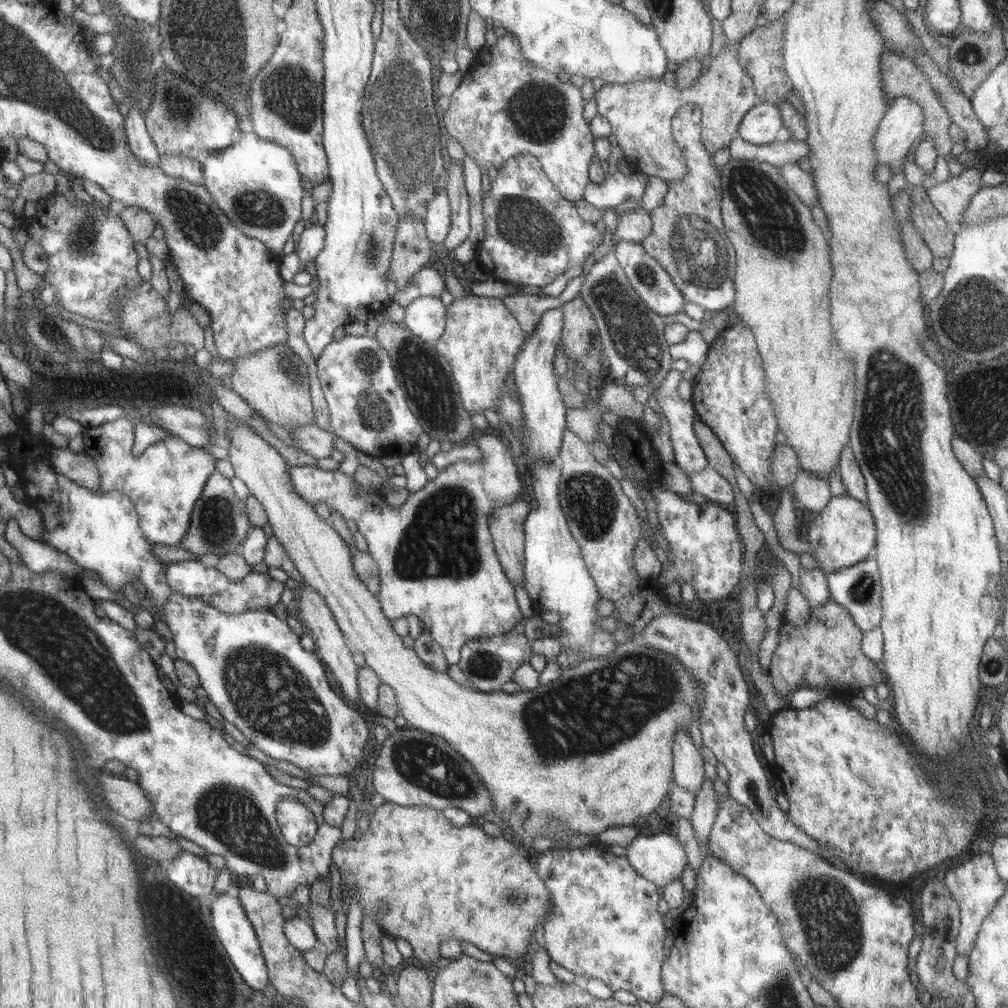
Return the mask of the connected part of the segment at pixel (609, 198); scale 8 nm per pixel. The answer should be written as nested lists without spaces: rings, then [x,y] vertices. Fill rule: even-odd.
[[[612,169],[601,183],[590,182],[585,188],[584,198],[598,210],[621,208],[626,198],[635,201],[642,199],[644,189],[648,186],[648,177],[643,172],[627,176]]]

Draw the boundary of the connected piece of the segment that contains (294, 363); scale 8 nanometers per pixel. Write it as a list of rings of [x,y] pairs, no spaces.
[[[286,342],[248,356],[241,356],[231,362],[233,374],[227,379],[226,385],[236,391],[268,422],[278,424],[287,431],[301,425],[316,424],[314,408],[310,402],[307,364]]]

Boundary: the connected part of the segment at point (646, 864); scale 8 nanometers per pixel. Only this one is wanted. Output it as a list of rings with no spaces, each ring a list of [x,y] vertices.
[[[672,834],[640,836],[630,846],[626,846],[625,857],[642,876],[647,877],[654,884],[661,885],[662,888],[668,887],[674,879],[681,878],[682,872],[688,864],[684,847],[678,841],[678,837],[676,838]]]

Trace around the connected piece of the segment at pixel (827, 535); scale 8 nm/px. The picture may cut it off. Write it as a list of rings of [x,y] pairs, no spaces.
[[[847,493],[836,496],[816,517],[808,532],[808,542],[814,548],[815,560],[825,573],[838,572],[844,568],[852,568],[868,558],[874,548],[877,528],[874,528],[872,510],[866,504],[856,500]]]

